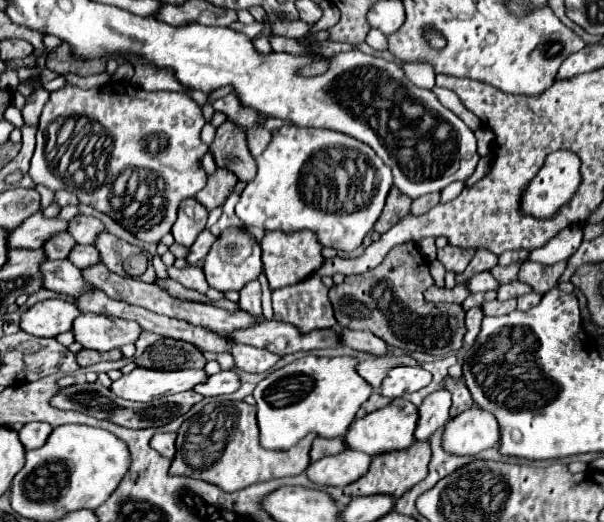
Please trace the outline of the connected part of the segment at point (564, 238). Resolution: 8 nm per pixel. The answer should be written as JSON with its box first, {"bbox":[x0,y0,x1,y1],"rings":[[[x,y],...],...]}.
{"bbox":[529,223,585,265],"rings":[[[573,223],[565,229],[561,229],[557,237],[553,237],[553,239],[549,239],[549,243],[545,243],[545,247],[531,251],[529,259],[545,263],[545,265],[553,265],[553,263],[569,259],[583,239],[583,229],[585,229],[585,223]]]}

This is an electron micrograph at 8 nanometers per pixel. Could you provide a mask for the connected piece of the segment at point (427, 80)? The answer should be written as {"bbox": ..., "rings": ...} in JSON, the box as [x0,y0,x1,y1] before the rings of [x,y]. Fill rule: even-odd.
{"bbox":[403,63,435,91],"rings":[[[405,63],[403,71],[417,87],[429,91],[435,87],[435,73],[431,71],[429,63]]]}

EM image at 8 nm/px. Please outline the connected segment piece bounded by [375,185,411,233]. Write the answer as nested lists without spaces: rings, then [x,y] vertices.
[[[393,185],[383,207],[383,215],[375,223],[375,231],[387,233],[393,225],[397,225],[401,219],[405,219],[411,213],[409,207],[411,207],[411,199],[407,195],[401,195],[401,191],[397,191],[397,187]]]

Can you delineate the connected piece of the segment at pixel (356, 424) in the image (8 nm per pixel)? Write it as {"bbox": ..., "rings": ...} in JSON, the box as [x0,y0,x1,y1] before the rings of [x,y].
{"bbox":[343,399,417,455],"rings":[[[393,399],[387,407],[377,409],[361,419],[355,419],[349,427],[349,431],[343,437],[343,443],[349,449],[357,449],[369,455],[383,455],[389,451],[397,451],[397,449],[405,449],[409,447],[415,437],[415,423],[417,423],[417,407],[413,403],[409,403],[407,399]]]}

